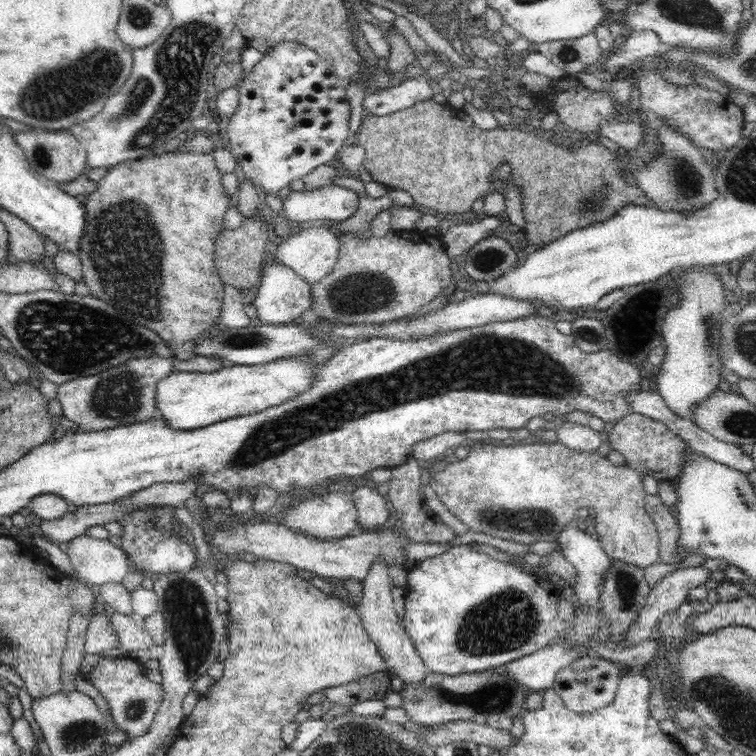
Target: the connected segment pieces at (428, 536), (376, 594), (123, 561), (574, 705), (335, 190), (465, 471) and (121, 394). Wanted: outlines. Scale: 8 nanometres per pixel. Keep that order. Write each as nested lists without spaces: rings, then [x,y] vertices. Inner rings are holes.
[[[414,458],[395,467],[394,476],[388,481],[384,491],[384,496],[390,506],[391,510],[391,522],[394,520],[400,520],[402,522],[402,531],[406,536],[409,536],[409,543],[432,543],[444,545],[451,540],[455,534],[444,525],[444,522],[438,515],[436,515],[428,505],[426,505],[425,497],[420,494],[420,488],[422,488],[421,469],[418,468],[417,461]]]
[[[376,560],[369,566],[369,572],[362,580],[362,595],[360,606],[357,608],[364,628],[378,647],[384,662],[388,665],[391,676],[399,676],[404,684],[418,683],[424,680],[428,671],[421,656],[417,653],[411,638],[404,627],[400,625],[394,609],[393,582],[388,575],[388,567],[383,560]]]
[[[81,535],[63,545],[63,549],[74,567],[75,576],[95,588],[108,582],[120,584],[129,572],[128,555],[109,540]]]
[[[592,654],[583,655],[558,671],[552,687],[568,709],[576,713],[590,713],[608,706],[614,700],[621,678],[618,670],[619,664],[616,662]]]
[[[328,184],[316,190],[291,190],[282,200],[282,214],[291,222],[336,222],[356,212],[359,197],[352,190]]]
[[[493,442],[472,443],[468,445],[467,455],[464,460],[452,458],[444,470],[432,475],[429,485],[442,504],[462,524],[466,524],[469,531],[525,545],[554,541],[566,524],[576,518],[579,508],[594,508],[594,525],[600,535],[598,542],[609,558],[644,569],[660,562],[660,535],[655,522],[645,509],[647,494],[642,472],[630,470],[628,466],[614,466],[607,458],[600,458],[597,451],[573,451],[561,443],[528,446],[504,446]]]
[[[161,355],[133,358],[126,364],[115,366],[104,372],[100,372],[100,374],[63,382],[56,388],[56,398],[60,400],[62,416],[68,418],[69,421],[72,421],[78,427],[78,433],[86,432],[90,434],[94,431],[114,430],[115,427],[130,426],[132,423],[150,422],[160,418],[158,406],[155,405],[157,382],[166,378],[172,371],[172,361],[162,358]]]

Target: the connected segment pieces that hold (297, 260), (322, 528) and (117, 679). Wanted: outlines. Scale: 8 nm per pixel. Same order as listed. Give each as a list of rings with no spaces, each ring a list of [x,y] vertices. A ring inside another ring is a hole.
[[[322,226],[306,228],[282,241],[275,258],[310,285],[334,270],[338,255],[339,239]]]
[[[326,492],[314,498],[306,498],[302,502],[294,502],[290,508],[286,508],[284,524],[294,533],[302,533],[318,541],[334,541],[351,535],[356,526],[357,514],[354,501],[346,492]]]
[[[111,653],[105,658],[100,658],[87,677],[106,699],[108,711],[118,730],[127,732],[131,738],[144,736],[149,731],[156,713],[161,709],[164,689],[162,685],[149,680],[147,672],[139,661],[121,653]]]

